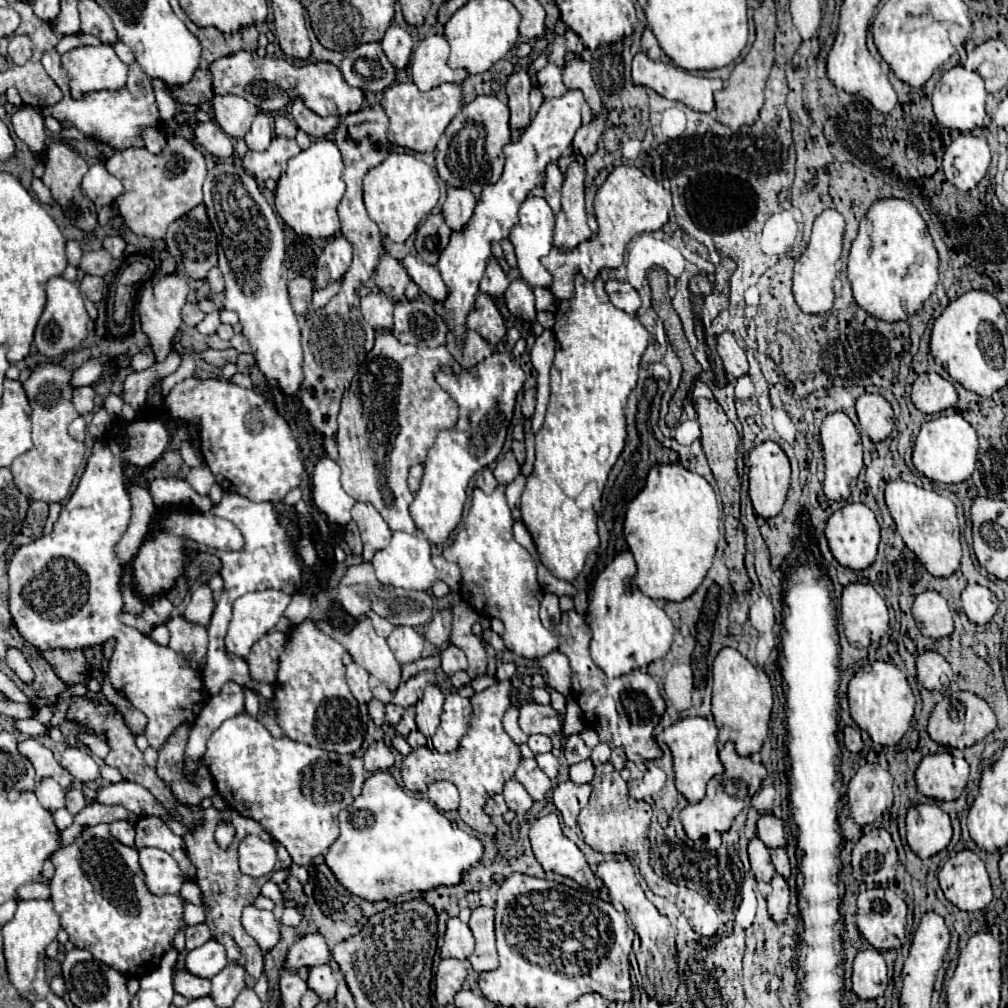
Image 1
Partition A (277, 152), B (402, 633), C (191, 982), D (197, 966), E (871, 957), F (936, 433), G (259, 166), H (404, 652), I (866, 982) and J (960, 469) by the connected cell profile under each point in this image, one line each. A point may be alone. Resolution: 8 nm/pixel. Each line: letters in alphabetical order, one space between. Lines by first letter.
A G
B H
C
D
E I
F J

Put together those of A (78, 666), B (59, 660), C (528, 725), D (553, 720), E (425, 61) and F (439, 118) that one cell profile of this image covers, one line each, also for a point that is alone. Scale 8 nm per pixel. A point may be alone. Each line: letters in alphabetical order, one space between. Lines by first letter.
A B
C D
E
F

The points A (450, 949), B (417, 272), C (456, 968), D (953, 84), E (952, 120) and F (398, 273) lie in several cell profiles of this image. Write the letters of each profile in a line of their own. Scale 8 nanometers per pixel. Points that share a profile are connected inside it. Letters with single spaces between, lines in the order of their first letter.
A
B
C
D E
F

